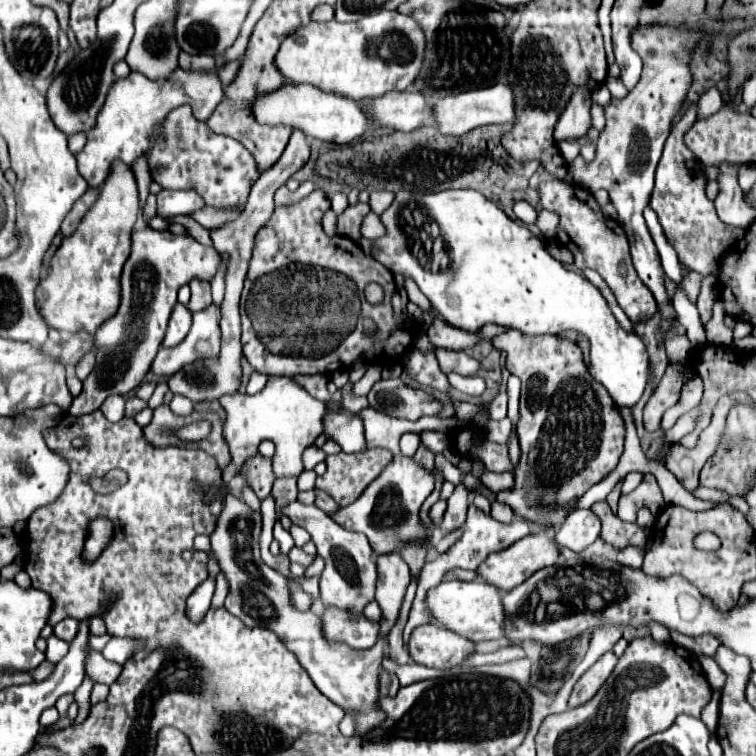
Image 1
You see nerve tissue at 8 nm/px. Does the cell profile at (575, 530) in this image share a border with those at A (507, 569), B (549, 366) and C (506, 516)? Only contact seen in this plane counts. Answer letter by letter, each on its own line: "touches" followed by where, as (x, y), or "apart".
A: touches (555, 539)
B: touches (564, 519)
C: apart

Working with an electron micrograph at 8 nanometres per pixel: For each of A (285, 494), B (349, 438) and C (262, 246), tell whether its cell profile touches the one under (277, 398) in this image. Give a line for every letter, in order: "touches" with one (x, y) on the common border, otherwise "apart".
A: touches (285, 478)
B: touches (322, 424)
C: touches (281, 374)

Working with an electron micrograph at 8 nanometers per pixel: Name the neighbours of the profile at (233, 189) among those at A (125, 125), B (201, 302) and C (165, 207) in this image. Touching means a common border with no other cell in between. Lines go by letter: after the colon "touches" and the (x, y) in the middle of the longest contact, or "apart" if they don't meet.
A: touches (165, 120)
B: apart
C: touches (189, 189)

